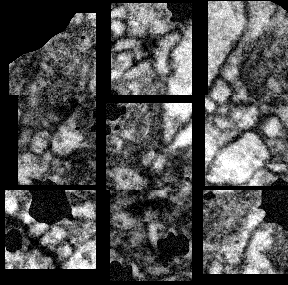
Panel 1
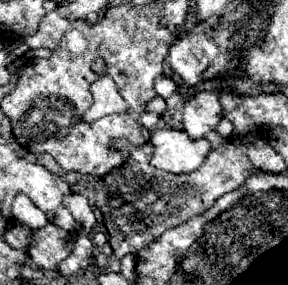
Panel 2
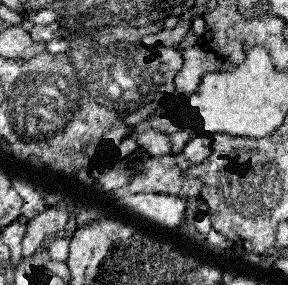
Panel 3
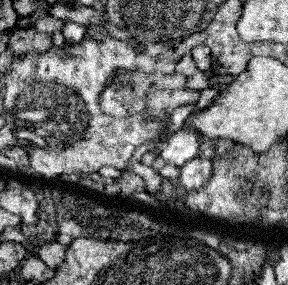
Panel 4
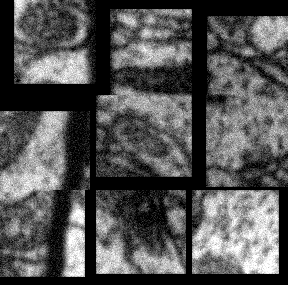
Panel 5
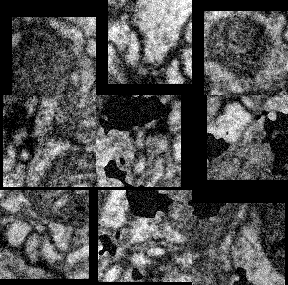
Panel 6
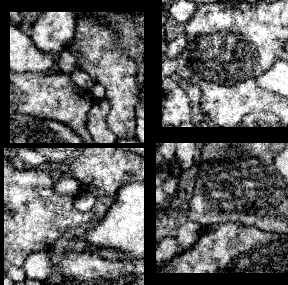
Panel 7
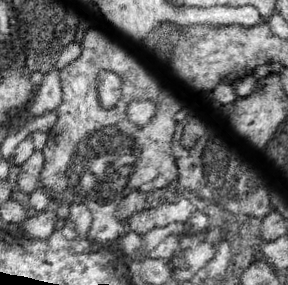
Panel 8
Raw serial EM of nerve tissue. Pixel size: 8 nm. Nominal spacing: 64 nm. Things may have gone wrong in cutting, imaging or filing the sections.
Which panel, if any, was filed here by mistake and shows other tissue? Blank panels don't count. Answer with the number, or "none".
5

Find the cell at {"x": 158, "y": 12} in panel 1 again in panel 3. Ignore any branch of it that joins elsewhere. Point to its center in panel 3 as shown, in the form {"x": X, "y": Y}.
{"x": 227, "y": 33}

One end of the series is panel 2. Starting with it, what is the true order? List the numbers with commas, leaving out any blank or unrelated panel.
2, 7, 8, 4, 6, 3, 1

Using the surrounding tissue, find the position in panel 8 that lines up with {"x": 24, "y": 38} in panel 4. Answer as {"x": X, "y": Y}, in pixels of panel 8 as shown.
{"x": 27, "y": 177}

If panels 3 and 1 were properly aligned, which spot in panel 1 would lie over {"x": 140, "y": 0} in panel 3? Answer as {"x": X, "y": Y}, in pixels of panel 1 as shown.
{"x": 68, "y": 73}

